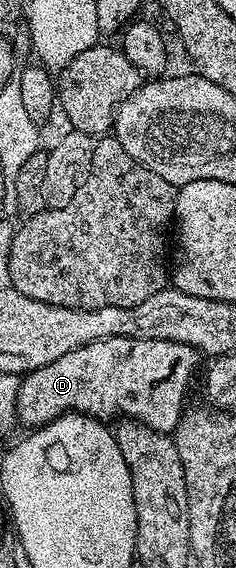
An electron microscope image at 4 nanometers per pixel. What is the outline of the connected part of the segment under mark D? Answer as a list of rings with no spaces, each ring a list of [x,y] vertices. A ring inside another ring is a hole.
[[[104,338],[88,342],[76,350],[68,350],[64,358],[48,362],[36,370],[25,373],[18,381],[16,394],[16,420],[26,430],[42,428],[60,418],[65,412],[80,412],[96,420],[110,422],[113,416],[137,421],[139,424],[167,434],[173,433],[182,417],[186,400],[186,387],[190,375],[198,368],[200,353],[187,344],[163,340],[137,340],[136,338]]]

